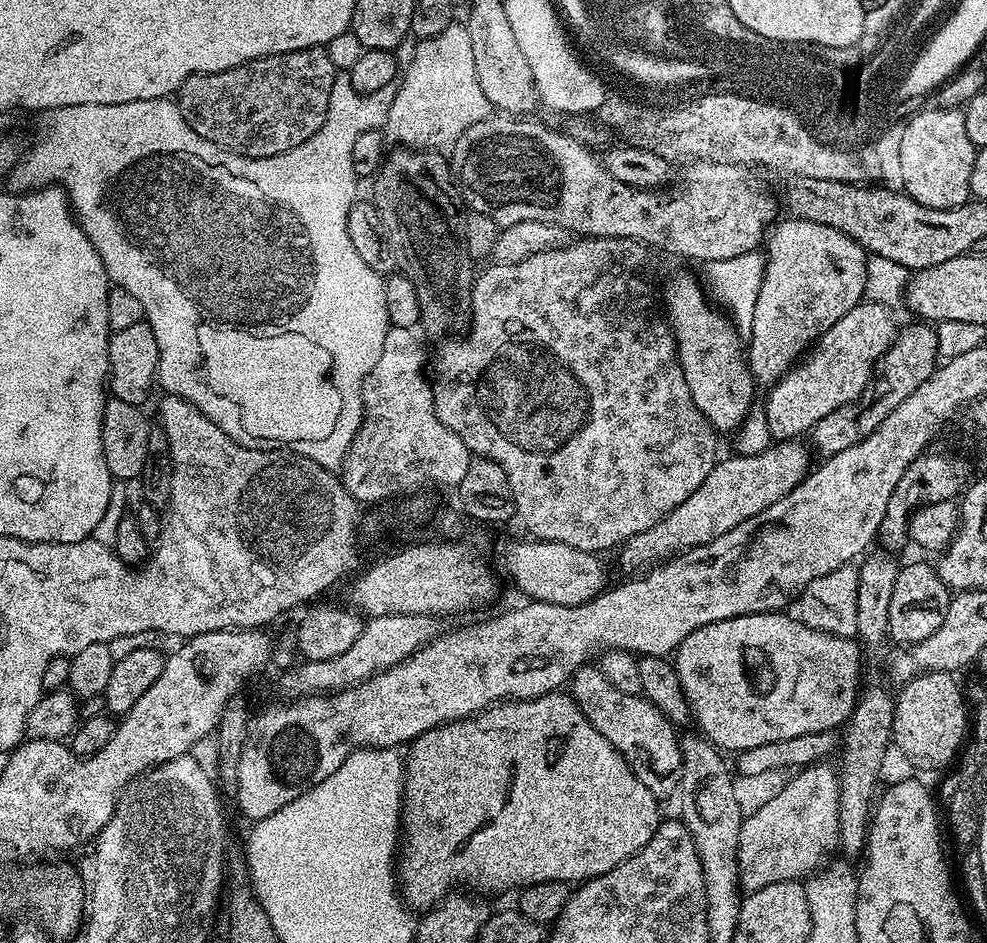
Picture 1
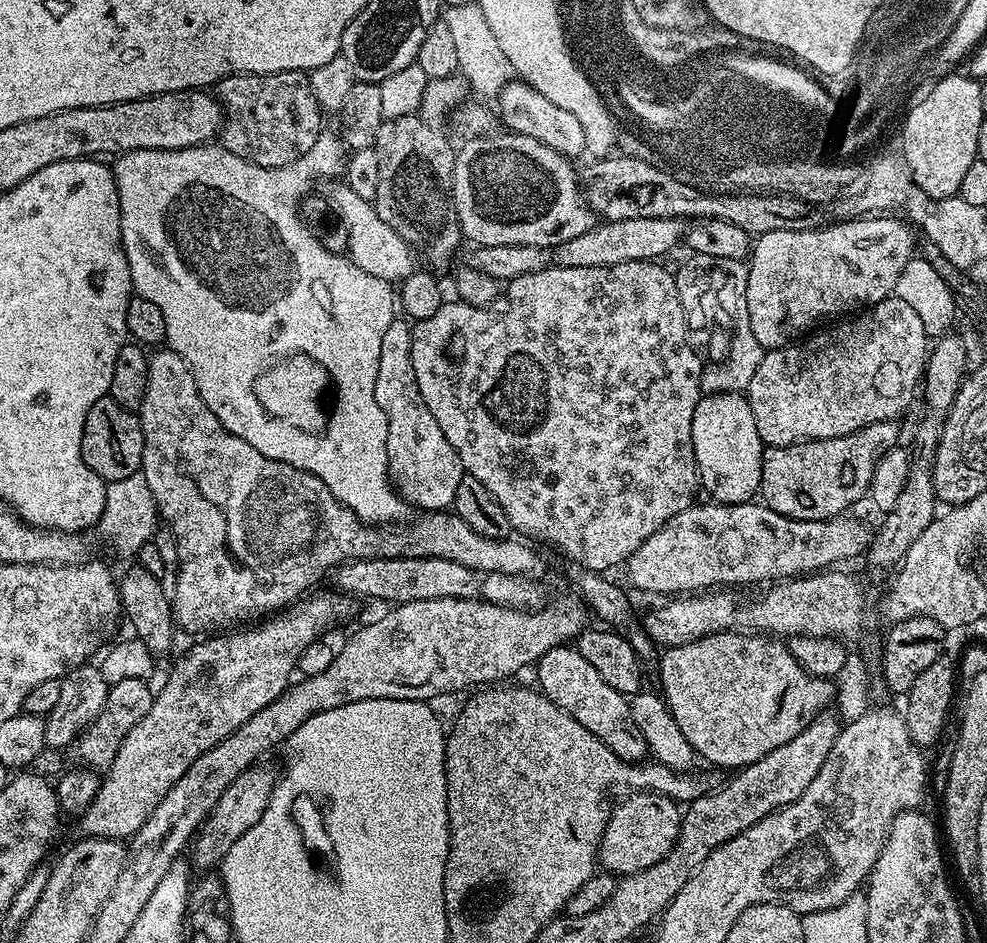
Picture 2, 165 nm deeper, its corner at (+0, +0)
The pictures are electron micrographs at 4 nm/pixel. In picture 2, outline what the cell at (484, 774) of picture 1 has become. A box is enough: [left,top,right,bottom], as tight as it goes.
[599,792,681,878]

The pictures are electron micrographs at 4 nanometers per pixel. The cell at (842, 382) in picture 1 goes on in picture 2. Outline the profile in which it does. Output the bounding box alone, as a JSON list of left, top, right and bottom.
[746,294,930,448]

